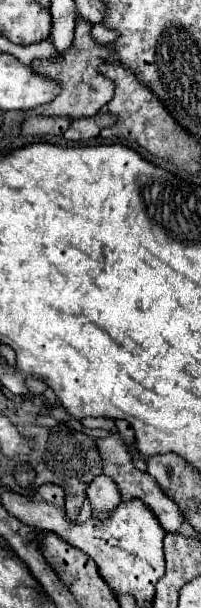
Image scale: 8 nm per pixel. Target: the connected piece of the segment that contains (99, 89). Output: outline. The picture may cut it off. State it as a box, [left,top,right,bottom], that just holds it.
[31,18,115,118]

